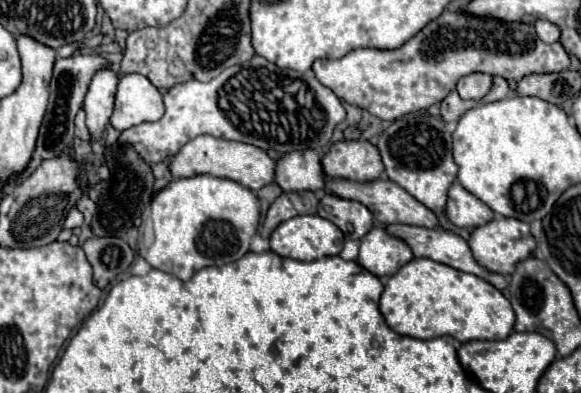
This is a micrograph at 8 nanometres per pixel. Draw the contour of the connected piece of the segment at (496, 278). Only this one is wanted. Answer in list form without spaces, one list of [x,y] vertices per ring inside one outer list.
[[[387,225],[387,231],[393,235],[393,237],[399,237],[403,239],[415,257],[427,257],[427,259],[433,259],[437,263],[443,263],[443,265],[449,265],[453,269],[459,269],[463,273],[473,273],[473,275],[479,275],[481,279],[487,279],[487,283],[491,283],[495,289],[499,291],[505,291],[507,287],[507,281],[501,273],[493,273],[493,271],[487,271],[483,269],[481,265],[477,265],[477,261],[473,259],[471,255],[471,249],[467,245],[465,239],[461,239],[457,233],[451,233],[451,231],[445,231],[445,229],[427,229],[427,227],[413,227],[413,225]]]

